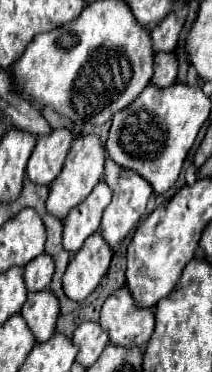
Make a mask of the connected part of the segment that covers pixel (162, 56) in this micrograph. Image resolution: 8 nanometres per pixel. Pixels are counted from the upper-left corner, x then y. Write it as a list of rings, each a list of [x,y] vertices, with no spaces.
[[[155,53],[153,63],[153,79],[151,83],[157,87],[169,87],[177,77],[177,59],[173,53]]]

